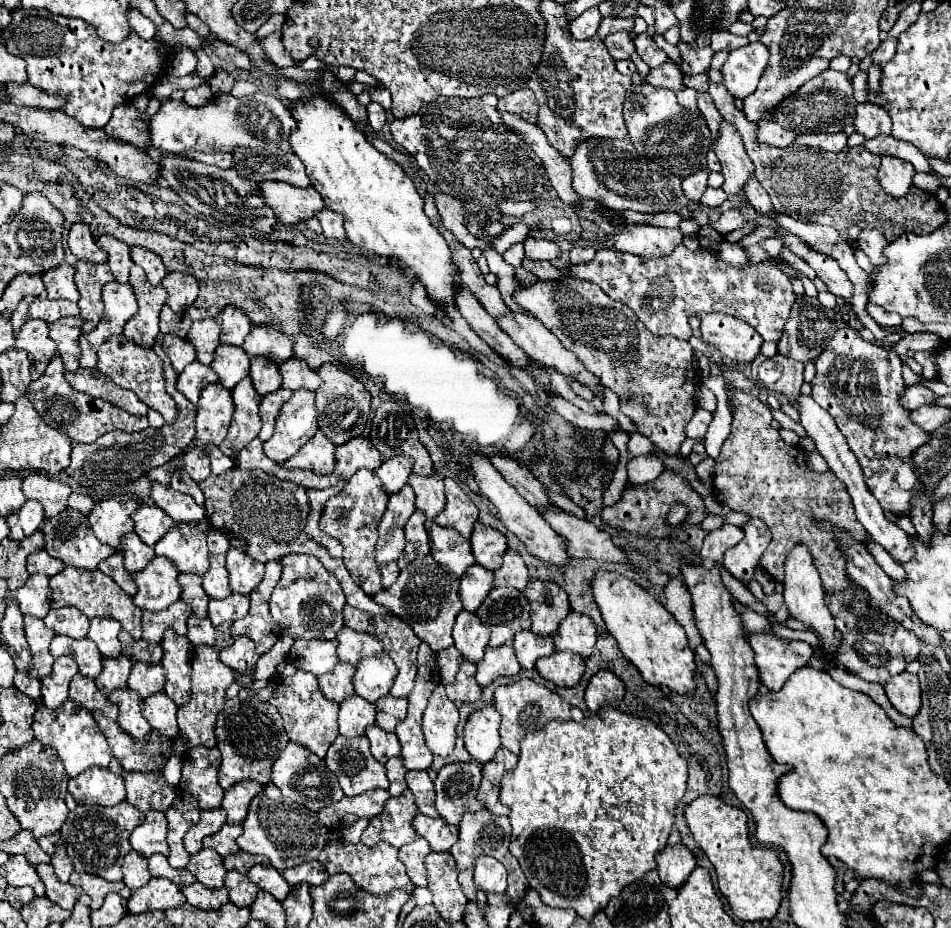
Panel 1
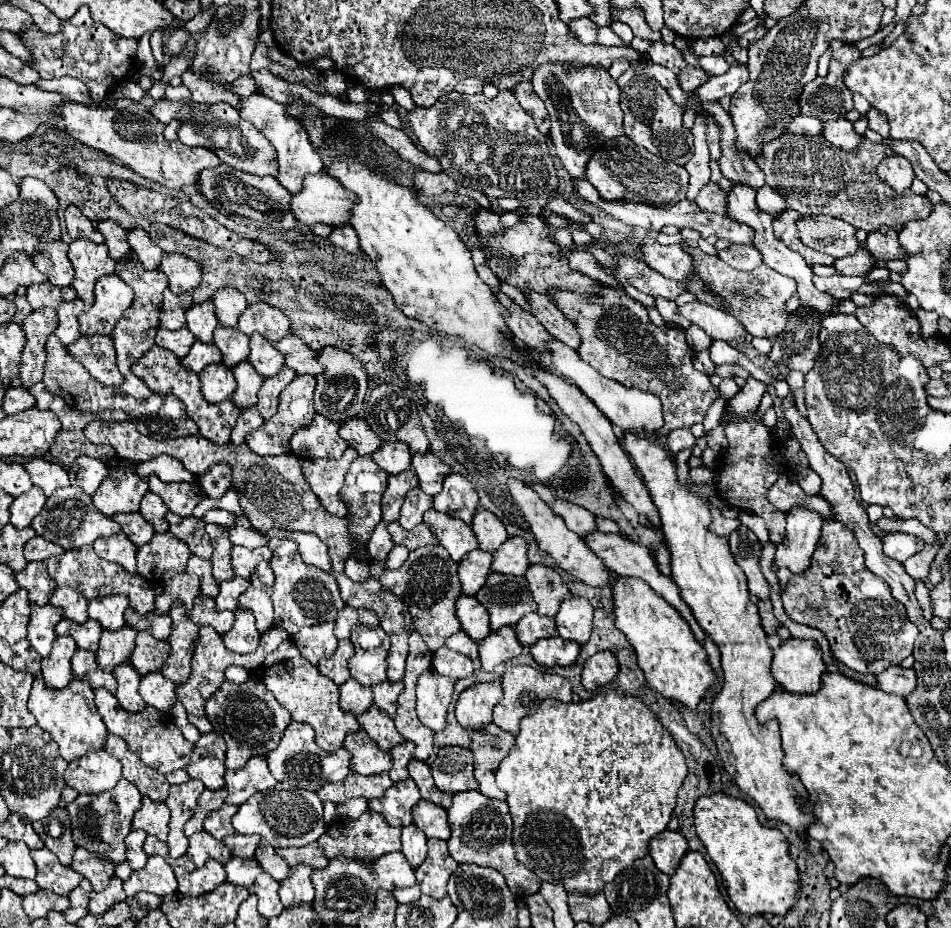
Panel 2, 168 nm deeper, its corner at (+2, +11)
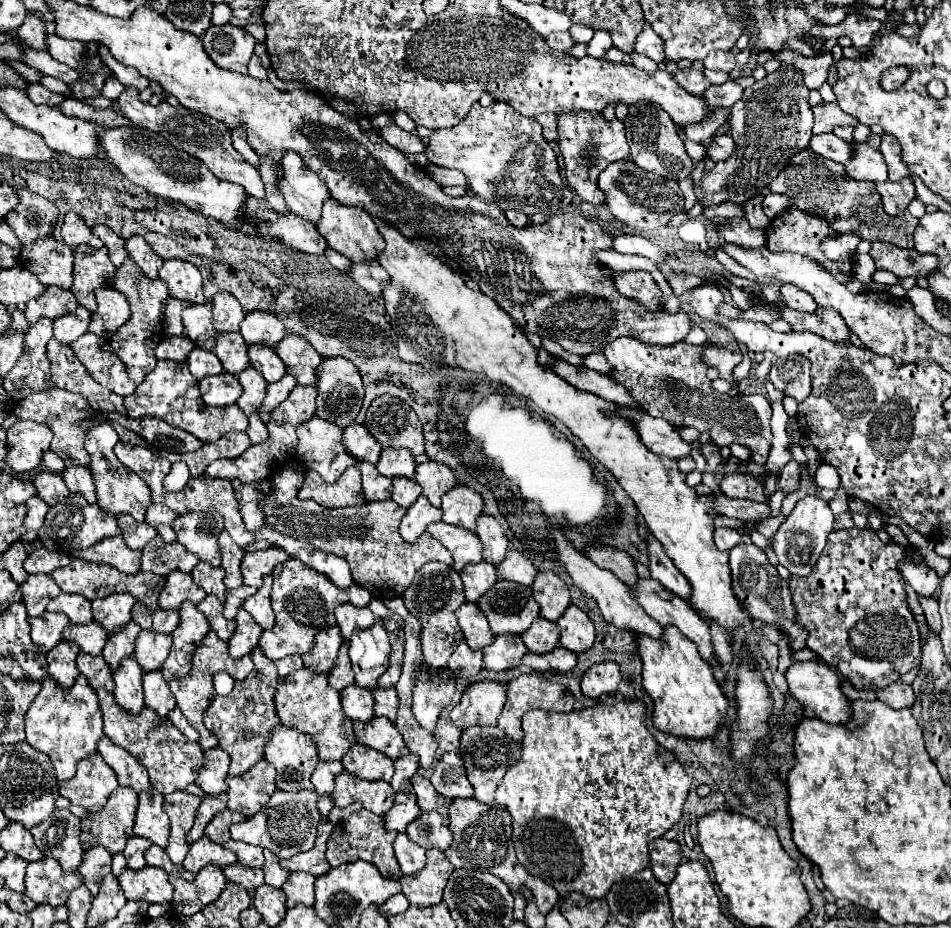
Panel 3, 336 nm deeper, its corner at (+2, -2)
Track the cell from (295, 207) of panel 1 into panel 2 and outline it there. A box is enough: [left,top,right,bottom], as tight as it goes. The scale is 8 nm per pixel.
[292,174,356,228]

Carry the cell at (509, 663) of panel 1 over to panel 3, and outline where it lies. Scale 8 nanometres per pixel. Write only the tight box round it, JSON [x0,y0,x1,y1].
[484,635,526,671]

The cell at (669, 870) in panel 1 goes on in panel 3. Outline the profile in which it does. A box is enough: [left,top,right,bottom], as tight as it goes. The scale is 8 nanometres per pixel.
[650,837,684,885]

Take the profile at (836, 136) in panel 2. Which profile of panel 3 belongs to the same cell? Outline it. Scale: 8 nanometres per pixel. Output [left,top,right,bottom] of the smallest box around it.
[844,141,888,181]

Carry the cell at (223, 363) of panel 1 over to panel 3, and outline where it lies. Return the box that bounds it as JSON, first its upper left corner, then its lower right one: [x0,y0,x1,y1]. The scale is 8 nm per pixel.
[214,333,250,375]

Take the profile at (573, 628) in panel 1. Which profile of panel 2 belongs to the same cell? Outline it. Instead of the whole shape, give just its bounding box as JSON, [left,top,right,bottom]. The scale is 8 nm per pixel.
[556,596,592,644]

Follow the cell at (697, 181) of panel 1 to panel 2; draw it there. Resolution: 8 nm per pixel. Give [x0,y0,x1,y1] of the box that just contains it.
[696,182,726,216]

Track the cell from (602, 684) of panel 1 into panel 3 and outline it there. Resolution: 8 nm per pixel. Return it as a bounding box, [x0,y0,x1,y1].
[582,663,620,697]

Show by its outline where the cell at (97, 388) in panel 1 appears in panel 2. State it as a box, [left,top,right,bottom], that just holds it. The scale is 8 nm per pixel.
[68,334,124,386]

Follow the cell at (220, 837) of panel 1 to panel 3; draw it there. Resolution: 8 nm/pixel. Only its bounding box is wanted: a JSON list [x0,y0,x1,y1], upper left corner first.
[206,811,246,845]

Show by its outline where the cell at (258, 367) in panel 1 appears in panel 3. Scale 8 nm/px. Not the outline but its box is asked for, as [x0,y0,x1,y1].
[248,343,286,383]

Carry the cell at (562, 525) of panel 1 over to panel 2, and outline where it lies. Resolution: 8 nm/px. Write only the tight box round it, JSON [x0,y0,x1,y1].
[586,532,704,642]

